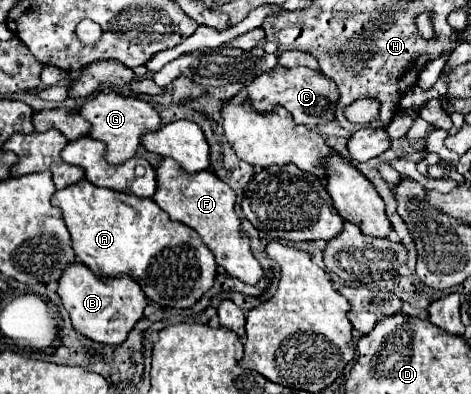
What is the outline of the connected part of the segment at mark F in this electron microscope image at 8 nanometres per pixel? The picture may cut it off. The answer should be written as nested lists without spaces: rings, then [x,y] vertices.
[[[165,157],[161,161],[161,165],[157,167],[157,191],[153,195],[153,201],[163,211],[167,211],[167,215],[171,219],[181,221],[181,223],[189,225],[191,229],[195,229],[199,233],[199,237],[203,239],[203,243],[213,251],[217,265],[223,267],[231,277],[237,277],[237,279],[241,279],[243,283],[249,283],[249,285],[255,285],[263,277],[263,269],[249,249],[249,239],[241,233],[241,221],[239,221],[239,217],[233,209],[235,207],[235,193],[227,183],[221,183],[221,179],[217,179],[217,175],[213,175],[213,171],[205,169],[205,171],[197,171],[197,173],[191,175],[191,173],[183,171],[173,159]]]

